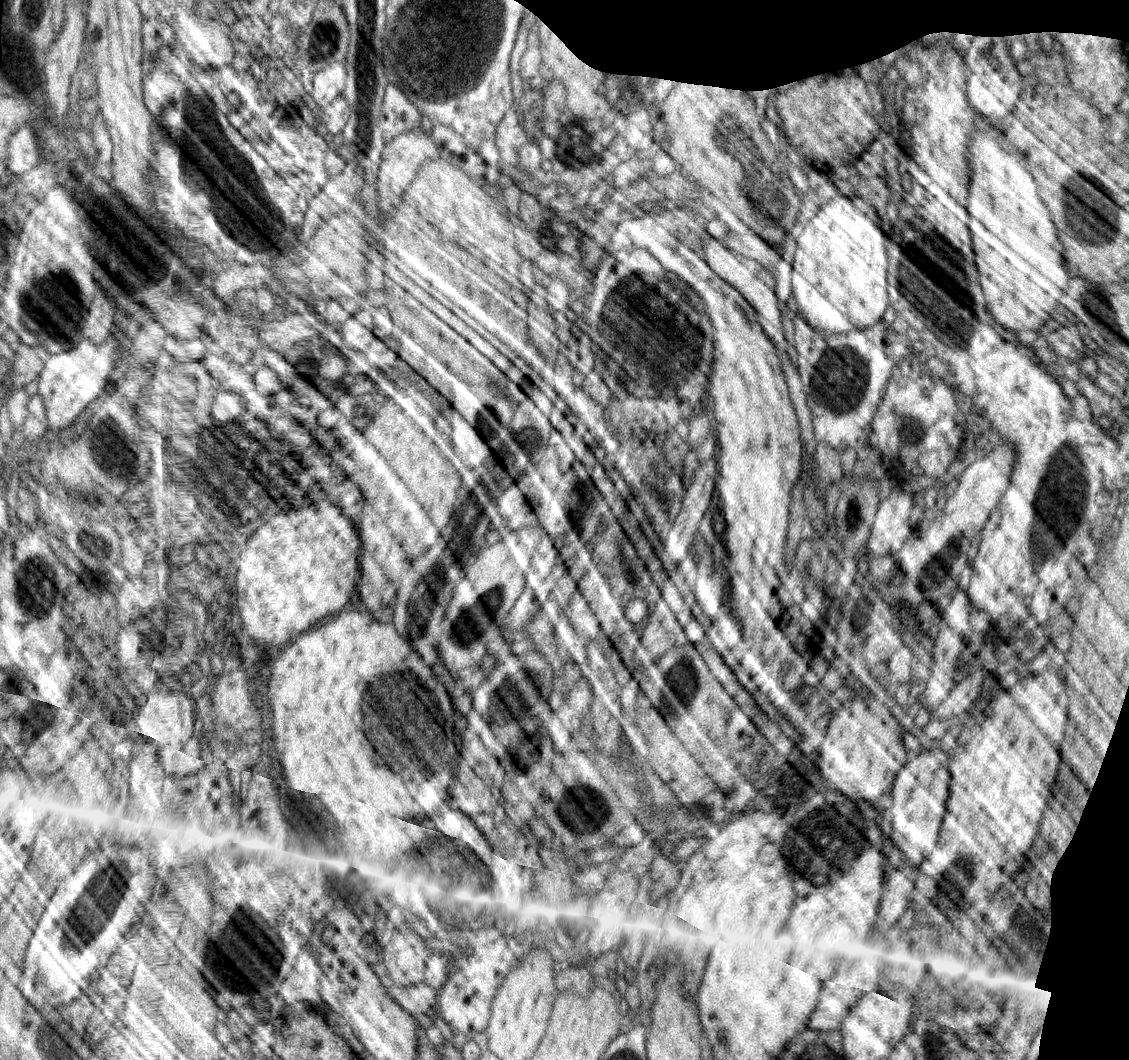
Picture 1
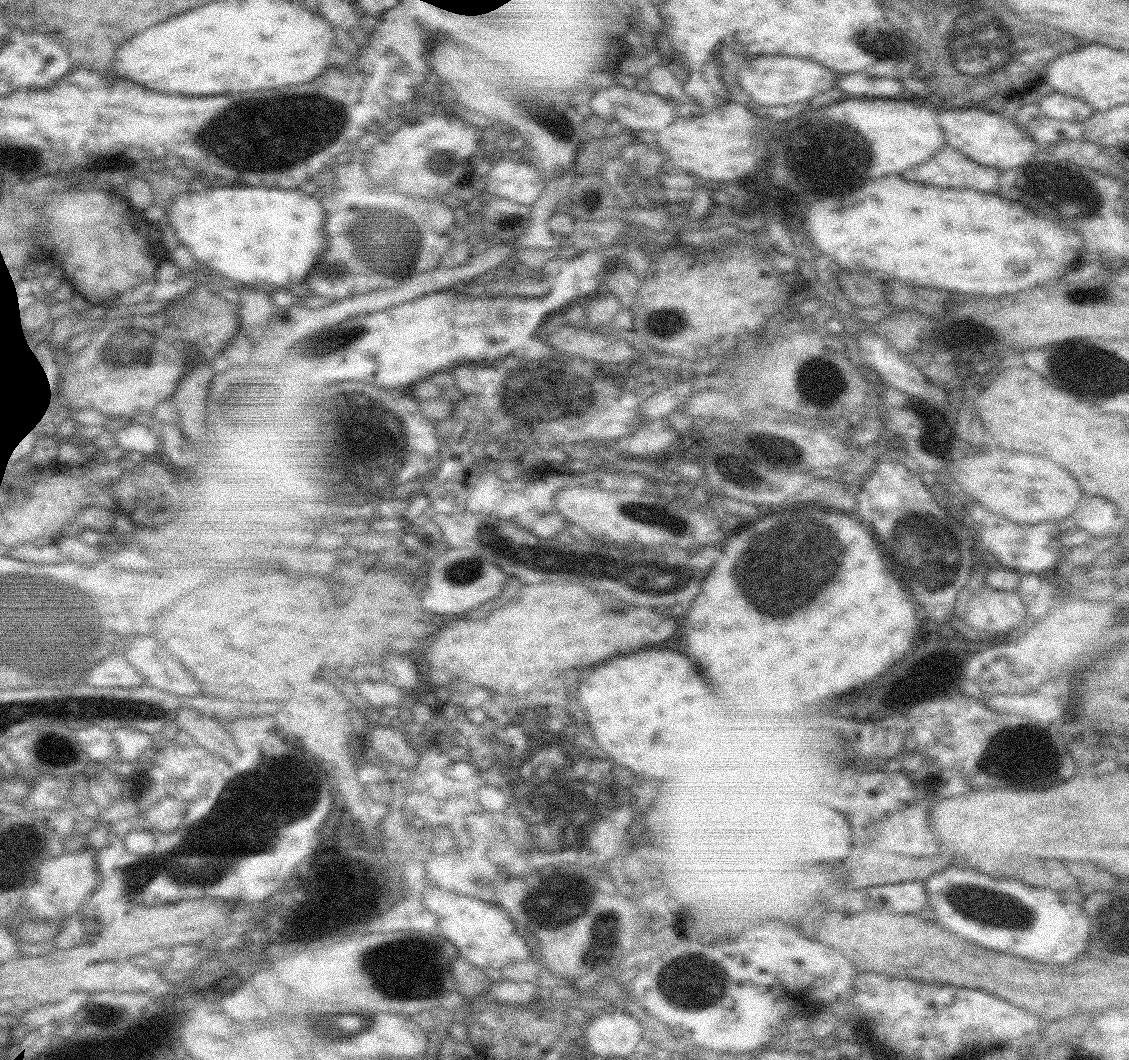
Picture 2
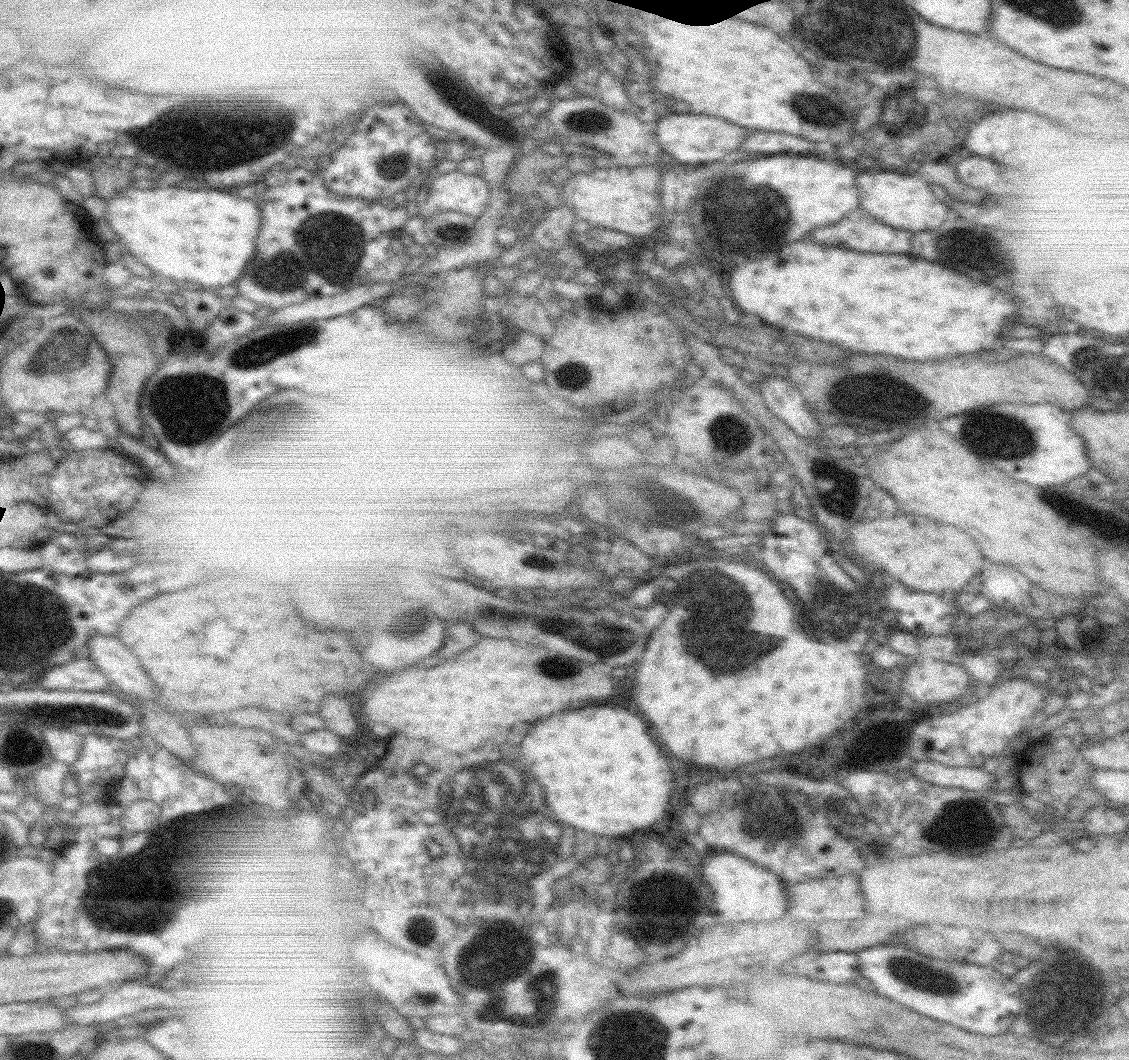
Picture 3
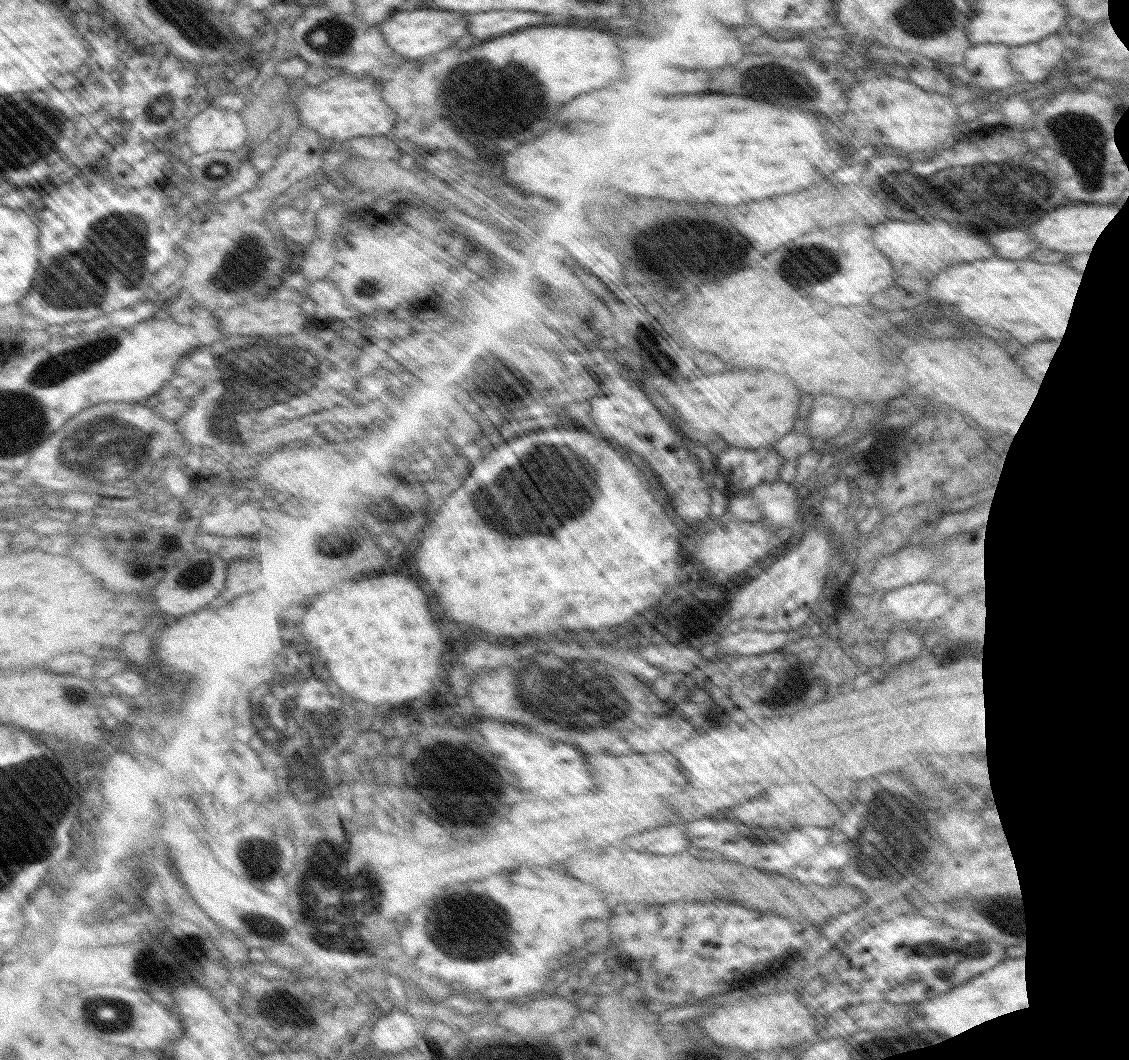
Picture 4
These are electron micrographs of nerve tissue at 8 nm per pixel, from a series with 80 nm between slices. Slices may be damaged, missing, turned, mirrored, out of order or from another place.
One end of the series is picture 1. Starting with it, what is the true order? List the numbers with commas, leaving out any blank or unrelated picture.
1, 2, 3, 4

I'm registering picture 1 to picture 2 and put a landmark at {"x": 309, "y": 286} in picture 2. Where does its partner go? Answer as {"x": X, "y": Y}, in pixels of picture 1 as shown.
{"x": 795, "y": 300}

